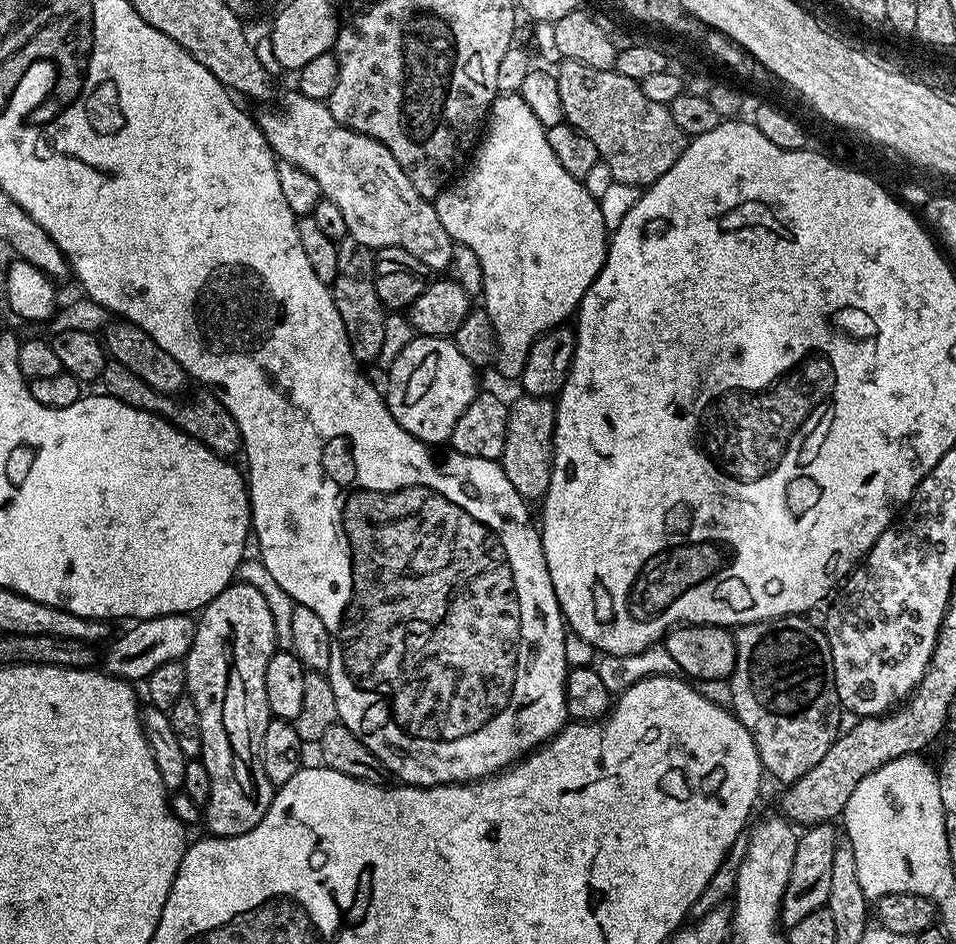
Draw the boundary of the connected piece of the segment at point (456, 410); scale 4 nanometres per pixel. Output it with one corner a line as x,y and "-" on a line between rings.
413,335
406,350
402,350
398,358
394,358
386,376
386,399
394,422
398,422
398,426
402,426
406,434
429,446
447,445
451,441
454,422
462,418
466,406
470,406
478,391
477,369
466,362
462,354
458,354
451,339
442,336

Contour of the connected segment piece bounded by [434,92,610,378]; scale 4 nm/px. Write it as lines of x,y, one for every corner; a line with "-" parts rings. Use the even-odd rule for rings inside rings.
506,92
497,95
486,117
486,124
486,131
483,133
479,143
475,145
474,155
467,165
467,168
469,167
468,173
464,177
461,175
455,181
455,184
457,183
456,188
455,184
445,188
439,196
435,197
434,203
438,214
438,222
442,222
446,234
451,240
457,244
470,246
470,250
474,250
474,254
478,254
478,263
482,265
482,282
484,283
482,306
494,326
494,334
496,335
494,368
497,368
504,376
519,378
524,369
526,354
534,341
544,332
548,332
552,328
561,327
567,321
564,319
568,315
569,319
579,309
586,290
594,282
594,278
598,278
598,274
604,265
604,259
608,257
610,232
602,222
602,210
597,200
585,190
581,181
574,179
570,174
566,174
566,170
562,170
562,162
558,162
558,158
554,158
554,150
550,150
546,128
540,124
530,106
523,100
520,92

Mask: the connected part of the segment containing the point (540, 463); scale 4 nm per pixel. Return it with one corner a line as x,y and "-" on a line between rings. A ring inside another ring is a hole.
517,395
516,401
508,404
506,418
506,446
500,455
499,464
514,490
526,502
543,501
550,486
552,473
552,439
556,425
556,406
546,396

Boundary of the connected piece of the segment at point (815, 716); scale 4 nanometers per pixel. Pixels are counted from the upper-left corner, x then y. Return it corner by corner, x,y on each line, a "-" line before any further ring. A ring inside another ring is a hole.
803,615
779,616
773,620
759,620
742,624
735,629
736,661
732,675
726,681
732,695
731,711
746,726
754,738
761,769
787,786
798,782
806,770
818,766
842,731
842,709
838,690
834,686
834,662
830,658
830,642
823,627
814,625

